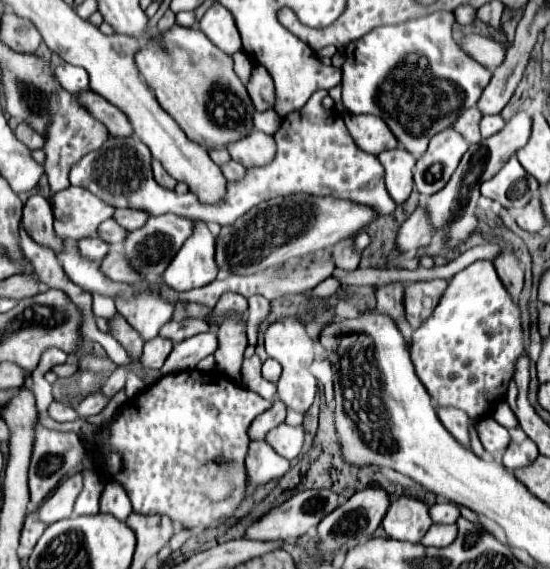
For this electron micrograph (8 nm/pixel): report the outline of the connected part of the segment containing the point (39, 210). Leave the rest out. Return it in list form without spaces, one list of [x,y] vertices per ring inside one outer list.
[[[35,194],[23,206],[23,230],[41,246],[51,248],[55,254],[63,252],[63,244],[53,230],[53,210],[49,200]]]

